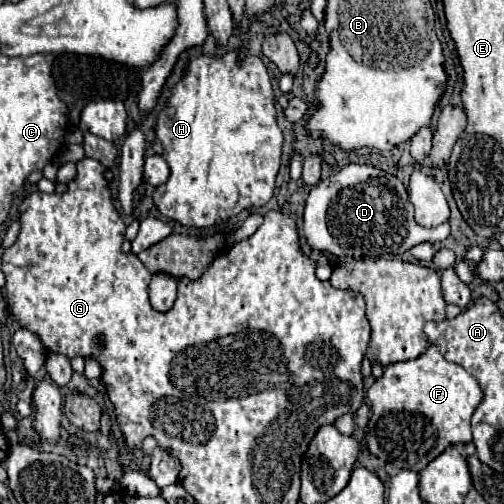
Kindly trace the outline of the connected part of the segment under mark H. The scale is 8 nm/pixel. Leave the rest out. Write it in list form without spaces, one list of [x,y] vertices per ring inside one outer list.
[[[231,51],[221,59],[205,55],[193,59],[185,77],[173,89],[169,105],[157,119],[153,149],[169,163],[171,175],[167,183],[155,189],[153,201],[161,215],[175,219],[181,225],[207,229],[235,217],[243,209],[259,209],[273,197],[275,177],[281,165],[283,133],[275,121],[271,79],[261,59],[245,57],[243,65],[237,65],[237,57],[237,51]]]

